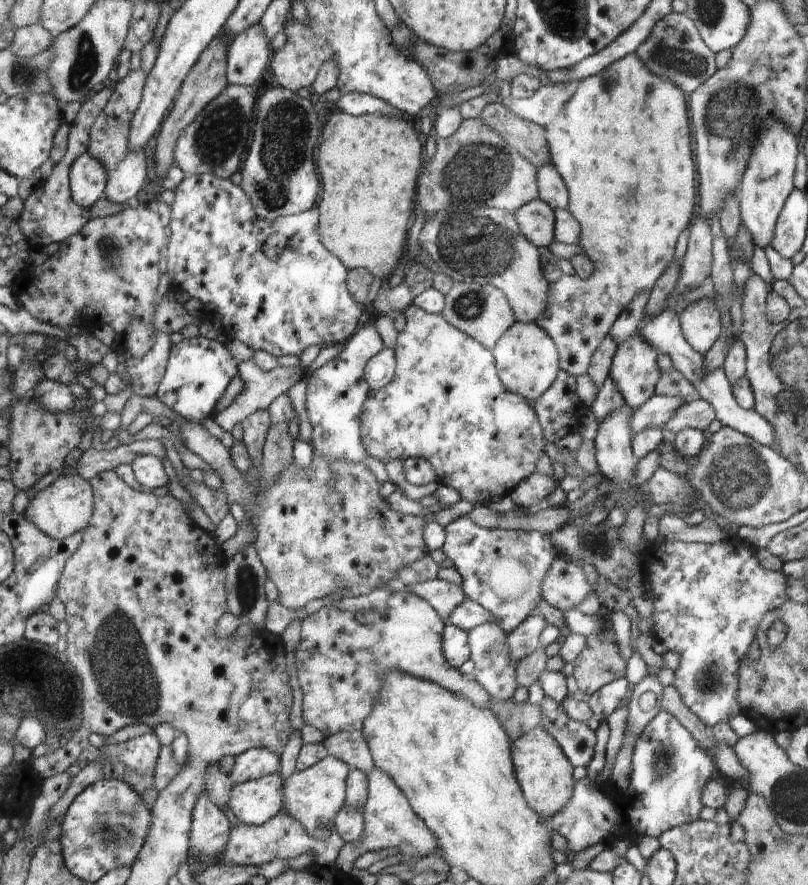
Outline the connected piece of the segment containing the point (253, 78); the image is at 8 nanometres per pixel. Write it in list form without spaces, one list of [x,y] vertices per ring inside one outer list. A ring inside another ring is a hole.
[[[260,24],[244,30],[232,40],[228,78],[231,84],[262,87],[261,79],[268,68],[272,50]]]

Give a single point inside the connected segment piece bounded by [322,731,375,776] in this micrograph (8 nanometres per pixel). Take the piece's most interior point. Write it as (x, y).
(350, 747)

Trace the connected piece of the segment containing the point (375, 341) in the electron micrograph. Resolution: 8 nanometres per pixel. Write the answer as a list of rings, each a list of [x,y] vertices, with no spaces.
[[[375,325],[361,326],[360,332],[344,344],[338,356],[315,370],[309,381],[305,402],[308,420],[313,426],[310,442],[313,452],[330,460],[346,460],[350,464],[366,462],[381,484],[389,481],[386,464],[370,457],[364,446],[360,425],[363,424],[364,402],[370,392],[364,369],[368,359],[374,358],[383,348],[382,338]]]

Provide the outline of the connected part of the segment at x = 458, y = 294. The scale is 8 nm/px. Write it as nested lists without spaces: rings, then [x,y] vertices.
[[[455,283],[452,290],[445,295],[445,306],[442,314],[452,326],[483,343],[489,351],[494,348],[498,338],[518,320],[510,300],[503,293],[503,290],[492,285],[478,283]]]

